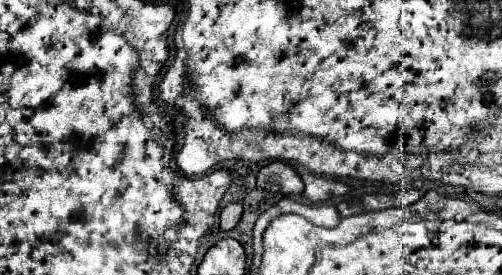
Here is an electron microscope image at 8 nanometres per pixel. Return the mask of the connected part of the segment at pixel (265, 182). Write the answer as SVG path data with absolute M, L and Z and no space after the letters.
M273 162L257 174L257 188L281 194L301 194L303 182L289 164Z

